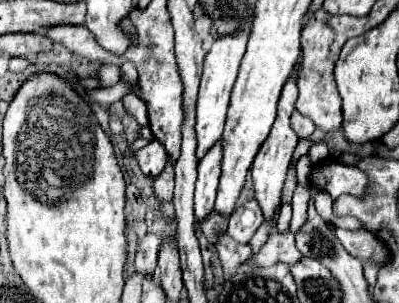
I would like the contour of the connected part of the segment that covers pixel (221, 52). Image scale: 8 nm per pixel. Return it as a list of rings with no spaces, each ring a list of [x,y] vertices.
[[[243,27],[231,37],[217,39],[213,43],[209,55],[205,57],[205,69],[203,69],[203,75],[201,75],[199,99],[197,99],[197,109],[195,109],[195,113],[197,113],[195,115],[195,135],[197,135],[197,151],[195,153],[197,153],[199,161],[221,139],[223,125],[225,125],[225,113],[227,113],[227,105],[229,105],[229,95],[231,95],[233,83],[237,79],[239,63],[241,63],[241,57],[245,53],[249,33],[251,33],[251,27]]]

